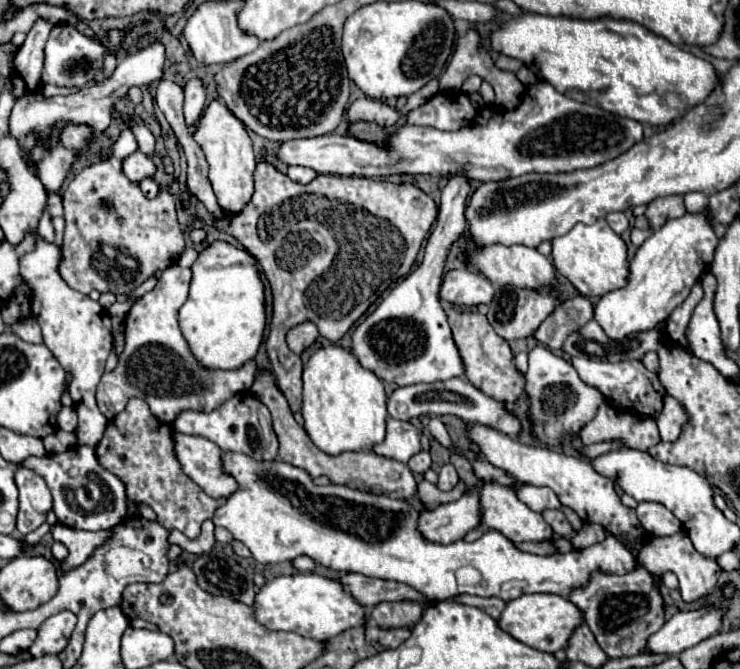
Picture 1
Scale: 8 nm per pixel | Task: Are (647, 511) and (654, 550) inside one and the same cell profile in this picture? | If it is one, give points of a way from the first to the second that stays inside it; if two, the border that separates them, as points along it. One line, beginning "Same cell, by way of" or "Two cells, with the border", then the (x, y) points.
Two cells, with the border (651, 537), (671, 536), (672, 534), (676, 534), (676, 532), (679, 532), (681, 529), (683, 529)

